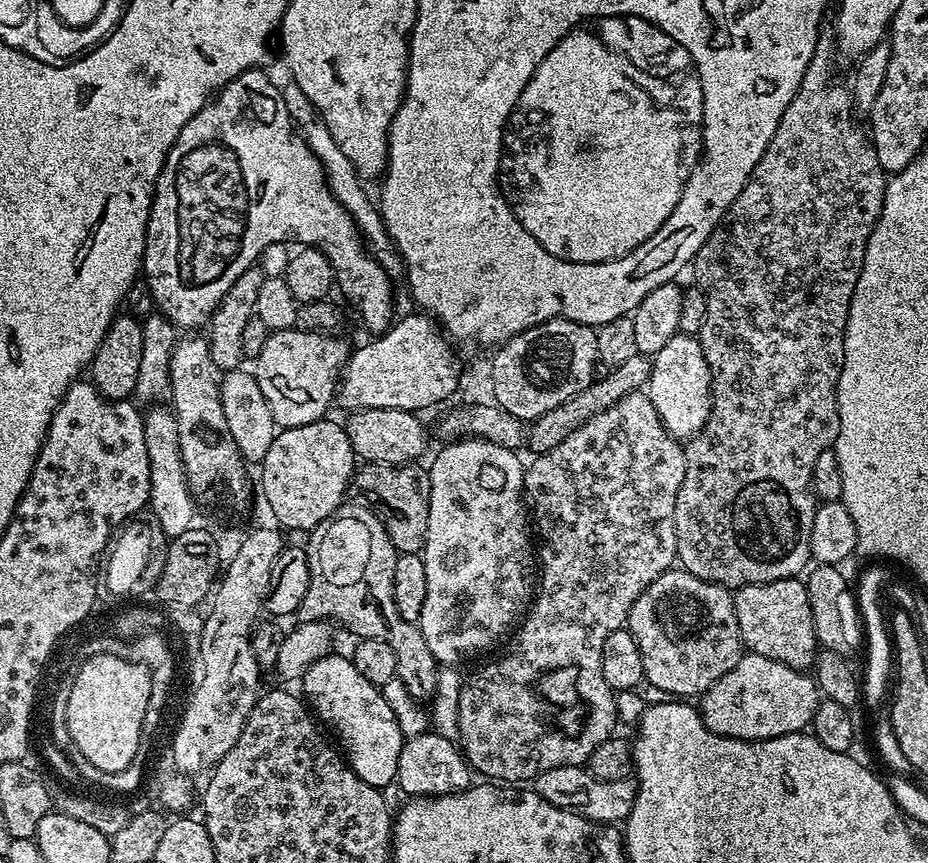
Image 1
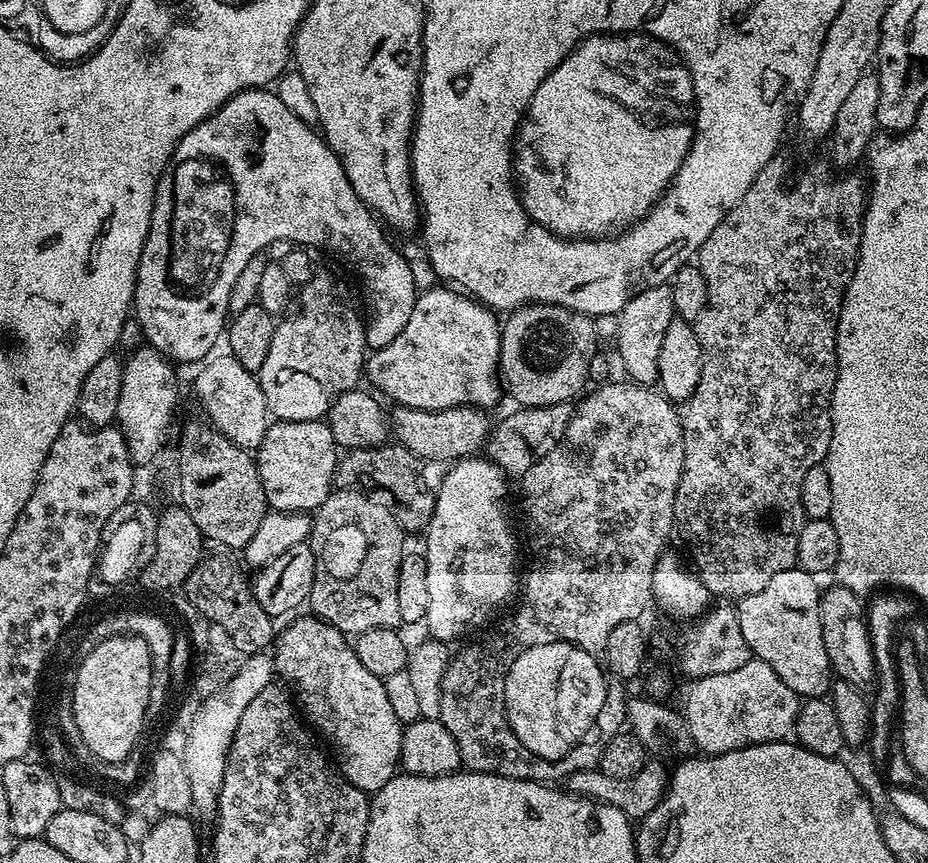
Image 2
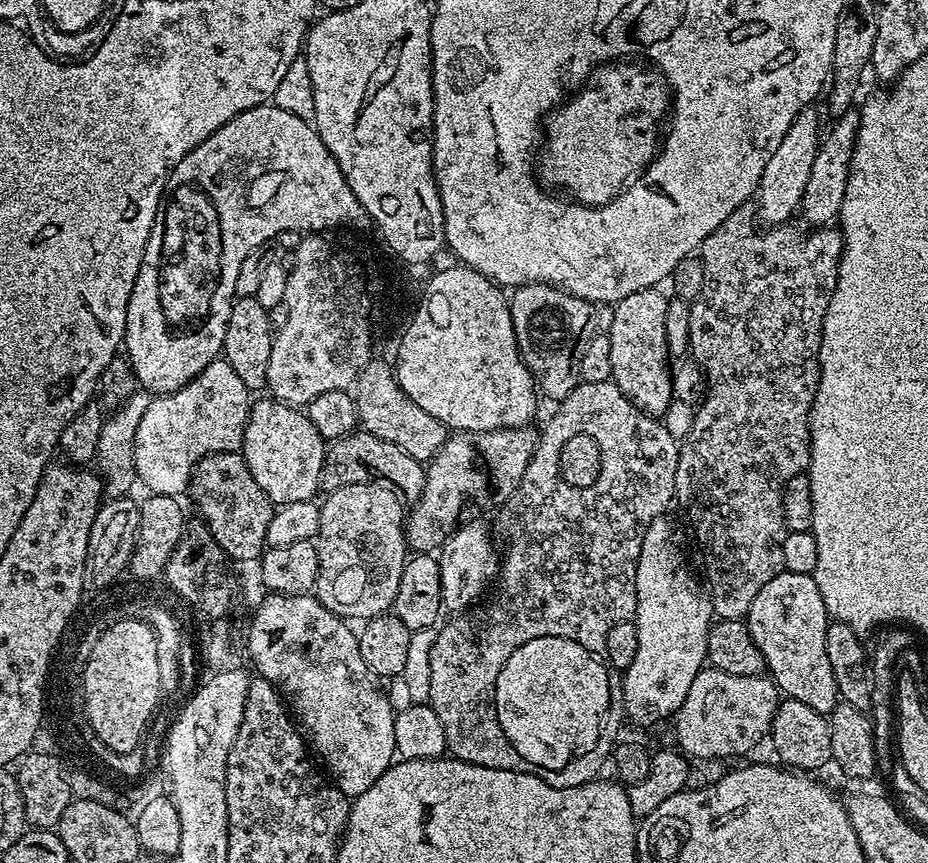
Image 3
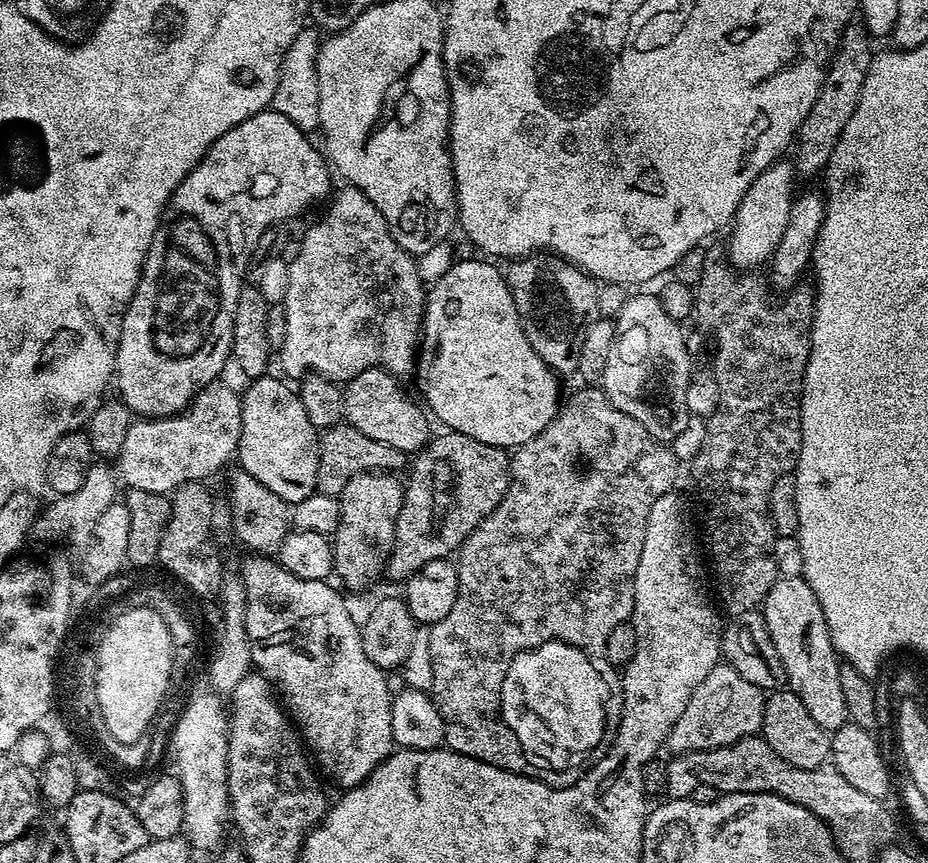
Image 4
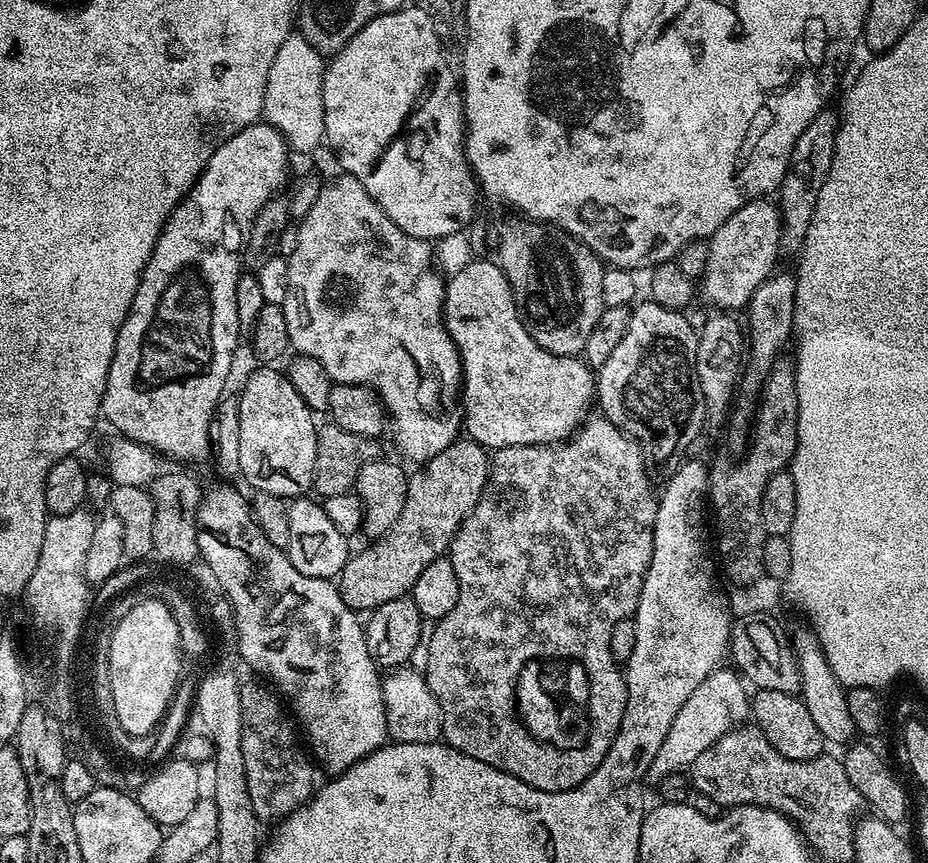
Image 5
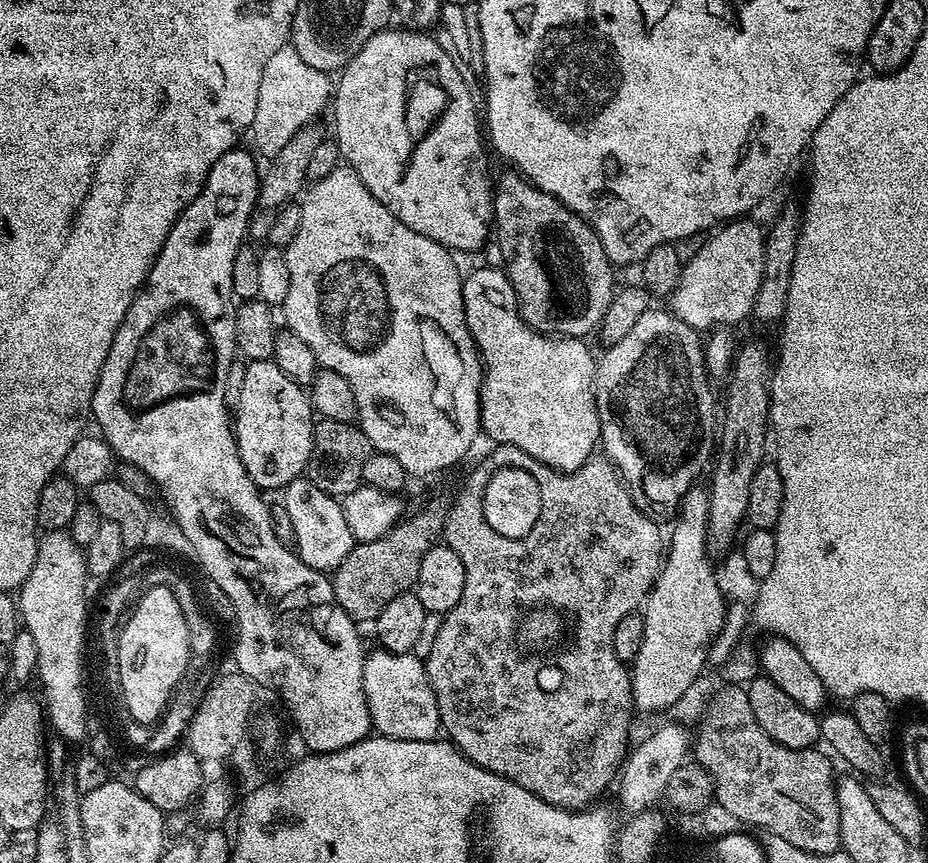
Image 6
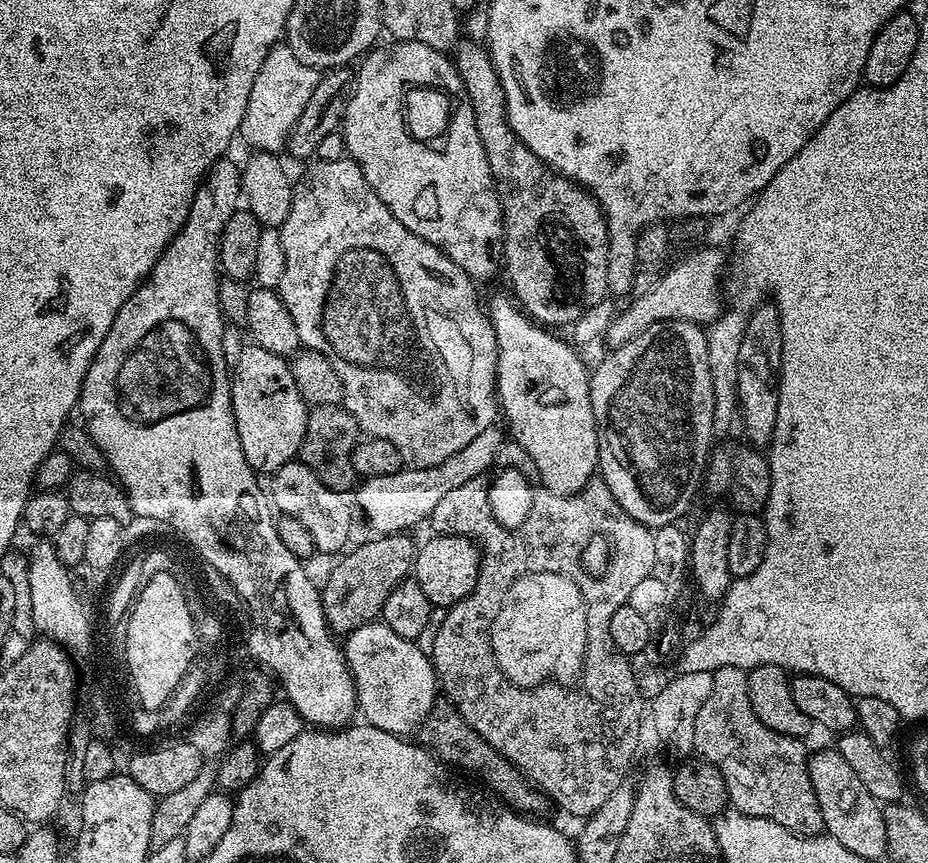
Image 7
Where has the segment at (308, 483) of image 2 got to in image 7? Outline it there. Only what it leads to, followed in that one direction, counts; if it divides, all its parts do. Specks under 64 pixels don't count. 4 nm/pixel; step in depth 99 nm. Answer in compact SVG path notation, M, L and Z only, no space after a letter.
M249 343L234 365L230 379L232 413L246 462L250 462L258 474L271 474L297 459L306 434L310 408L304 403L302 394L298 394L298 386L294 386L289 361Z

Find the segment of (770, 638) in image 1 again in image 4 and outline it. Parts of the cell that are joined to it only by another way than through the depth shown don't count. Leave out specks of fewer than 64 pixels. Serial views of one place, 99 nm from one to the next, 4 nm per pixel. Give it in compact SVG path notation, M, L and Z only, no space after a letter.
M780 576L772 583L766 594L762 615L766 622L766 630L770 630L770 638L774 638L774 650L778 650L778 658L782 658L787 691L800 699L802 706L806 706L810 718L814 718L814 722L818 722L818 726L822 726L824 732L829 734L837 732L841 726L849 723L840 677L842 660L836 655L830 630L826 626L826 614L822 614L822 606L818 602L818 594L810 590L803 576Z

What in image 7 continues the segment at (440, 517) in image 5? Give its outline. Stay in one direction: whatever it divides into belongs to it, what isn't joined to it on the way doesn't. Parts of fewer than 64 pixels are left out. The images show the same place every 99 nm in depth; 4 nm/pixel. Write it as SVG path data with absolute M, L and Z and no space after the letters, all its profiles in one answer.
M397 534L394 536L376 536L365 544L360 544L356 549L345 551L340 560L332 568L328 581L322 584L320 601L324 607L324 617L329 622L334 622L337 633L347 634L358 630L362 626L373 623L383 613L386 598L397 588L401 582L413 571L414 557L418 551L417 545L412 545L411 535Z

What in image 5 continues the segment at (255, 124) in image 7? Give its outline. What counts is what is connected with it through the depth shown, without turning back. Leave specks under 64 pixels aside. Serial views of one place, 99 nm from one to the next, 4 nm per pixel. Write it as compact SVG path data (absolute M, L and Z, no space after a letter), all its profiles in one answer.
M298 30L292 31L278 46L278 54L274 54L274 66L270 66L270 78L266 80L262 116L266 123L282 134L293 153L312 152L319 144L325 143L322 102L325 67L325 57L317 48L310 46Z

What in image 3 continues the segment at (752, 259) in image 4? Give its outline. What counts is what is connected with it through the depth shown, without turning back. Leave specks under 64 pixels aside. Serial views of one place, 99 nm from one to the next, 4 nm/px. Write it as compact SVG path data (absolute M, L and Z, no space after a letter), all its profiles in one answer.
M809 106L797 114L790 130L786 130L782 137L778 150L774 150L770 162L766 162L766 170L762 170L762 178L754 193L754 204L758 209L759 219L765 225L786 224L797 215L806 182L810 178L810 170L814 166L814 154L818 154L822 139L820 116L814 109L815 107Z

